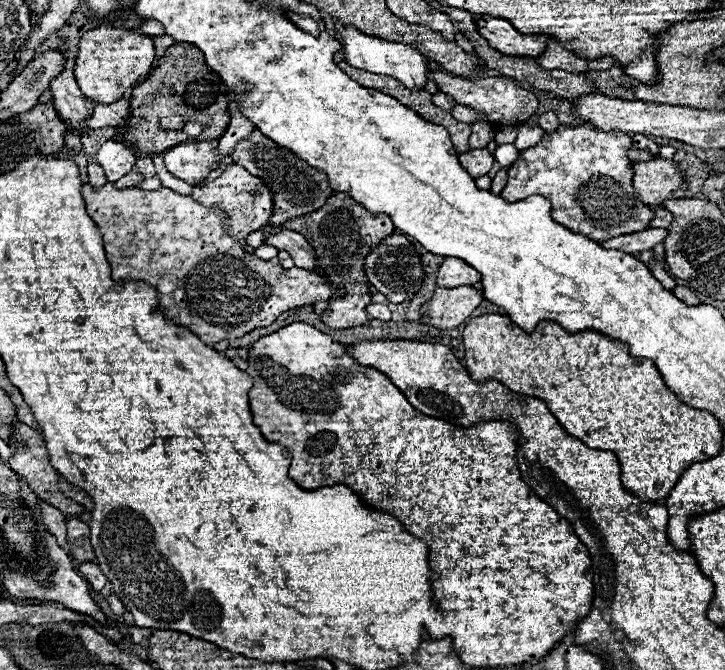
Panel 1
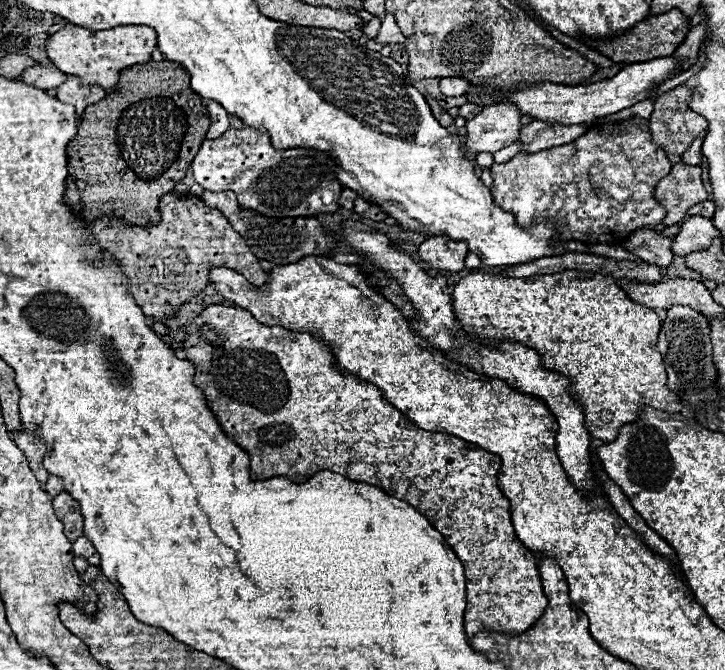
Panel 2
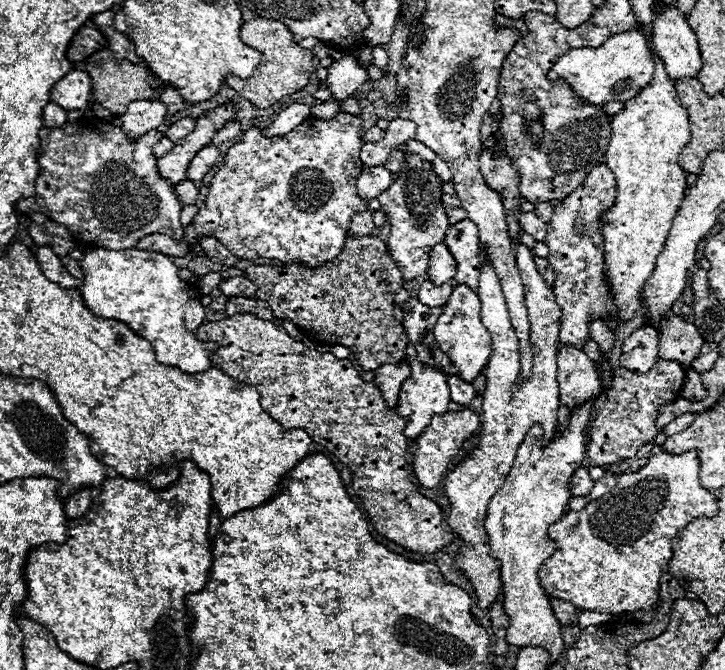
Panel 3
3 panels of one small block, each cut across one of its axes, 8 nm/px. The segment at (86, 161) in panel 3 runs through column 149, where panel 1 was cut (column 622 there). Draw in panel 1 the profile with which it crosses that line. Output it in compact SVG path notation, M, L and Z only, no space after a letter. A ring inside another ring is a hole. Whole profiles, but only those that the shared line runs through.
M592 124L560 126L556 132L544 134L544 138L536 146L520 152L518 160L508 168L508 182L500 194L506 200L522 200L532 194L542 194L548 200L552 200L552 218L558 224L566 226L568 230L586 234L596 242L642 232L654 218L654 210L648 204L644 204L632 188L634 162L626 154L630 148L632 138L626 136L626 132L598 132L592 128Z

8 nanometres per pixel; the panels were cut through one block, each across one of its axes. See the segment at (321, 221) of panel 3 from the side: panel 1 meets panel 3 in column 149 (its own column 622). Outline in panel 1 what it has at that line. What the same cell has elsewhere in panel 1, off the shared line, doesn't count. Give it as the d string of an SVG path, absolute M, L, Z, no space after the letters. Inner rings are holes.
M648 228L648 230L636 232L636 234L624 234L624 236L606 240L606 242L602 242L602 246L634 254L634 252L652 250L656 244L662 244L666 240L666 236L668 236L666 228Z

